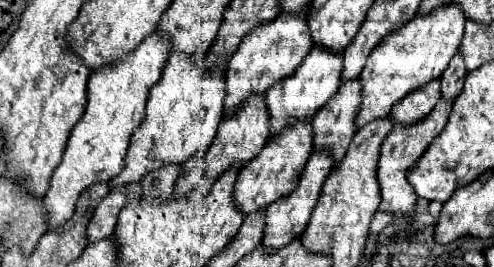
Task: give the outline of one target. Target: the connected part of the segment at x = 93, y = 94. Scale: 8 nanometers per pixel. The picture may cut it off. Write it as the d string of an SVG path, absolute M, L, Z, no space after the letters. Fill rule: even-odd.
M153 32L145 38L145 42L137 46L135 52L125 56L121 64L111 64L91 74L87 84L85 114L73 126L63 154L63 162L53 172L51 186L43 196L47 230L63 226L73 216L75 202L83 190L99 182L109 182L121 172L131 134L145 118L145 102L149 90L159 82L169 52L169 40L163 40L157 32Z

